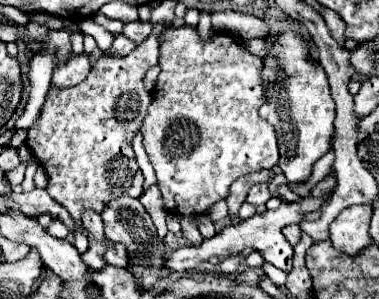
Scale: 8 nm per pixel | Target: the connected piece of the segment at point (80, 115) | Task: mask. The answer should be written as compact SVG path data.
M157 30L151 32L151 36L137 46L125 58L115 56L103 56L95 62L91 68L89 76L73 86L73 88L49 88L43 114L35 122L35 126L27 132L27 146L37 152L39 164L47 170L49 174L49 186L47 192L51 198L55 198L61 206L65 206L71 216L77 222L77 232L75 233L74 247L80 255L85 253L89 248L87 237L81 232L81 212L85 210L95 210L101 212L105 202L121 196L131 196L139 198L143 194L143 174L135 162L135 152L133 152L133 136L139 132L141 122L147 114L147 106L151 102L151 94L143 88L143 74L147 68L157 64Z

